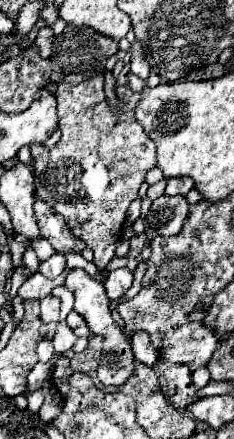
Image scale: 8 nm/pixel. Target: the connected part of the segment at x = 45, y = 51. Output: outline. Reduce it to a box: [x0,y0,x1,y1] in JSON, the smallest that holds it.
[35,26,55,58]

